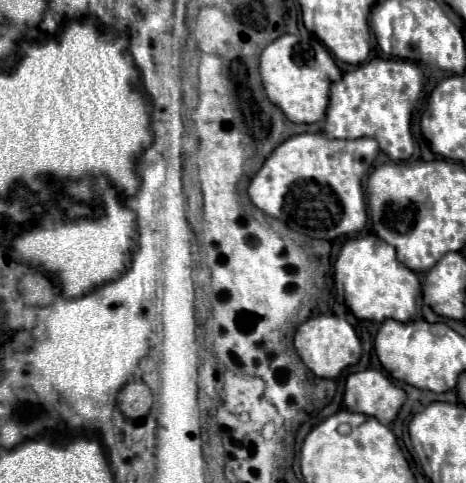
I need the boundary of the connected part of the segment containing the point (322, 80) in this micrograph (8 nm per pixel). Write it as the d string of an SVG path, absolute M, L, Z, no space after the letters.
M282 34L262 50L260 76L270 102L274 102L290 122L314 124L324 120L330 102L330 84L340 80L342 74L318 38Z

